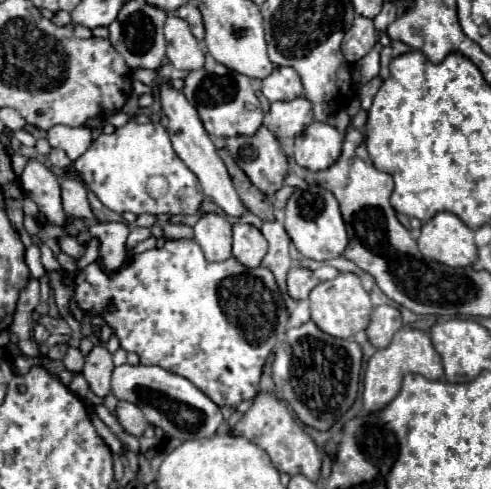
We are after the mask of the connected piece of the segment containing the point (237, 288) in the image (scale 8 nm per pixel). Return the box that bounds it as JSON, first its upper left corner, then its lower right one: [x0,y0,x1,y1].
[75,240,289,406]

